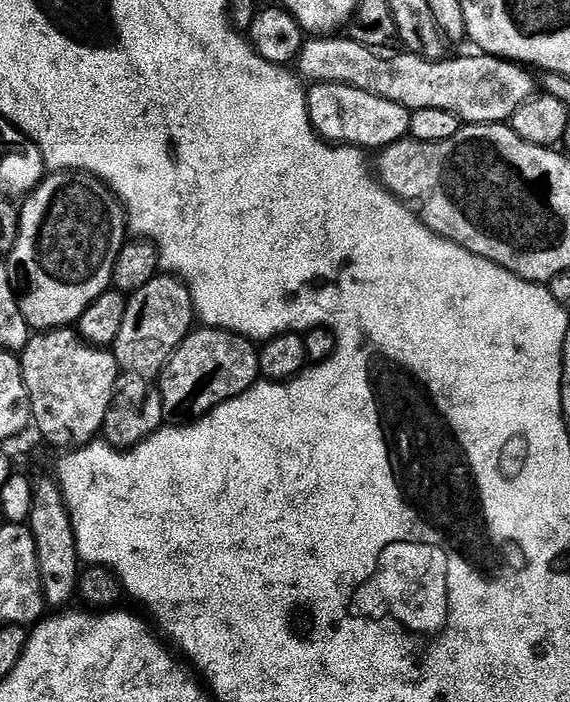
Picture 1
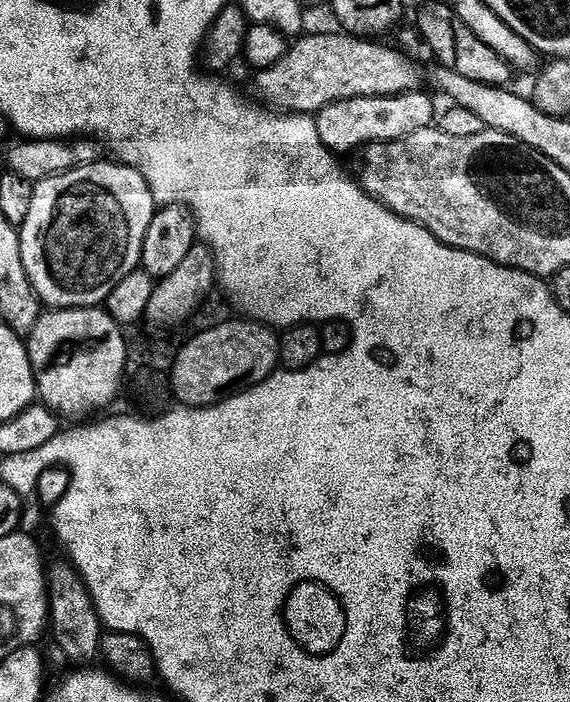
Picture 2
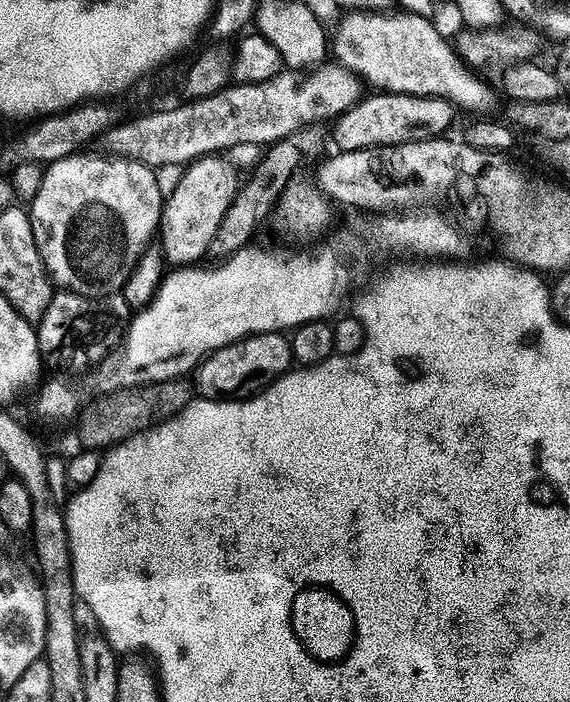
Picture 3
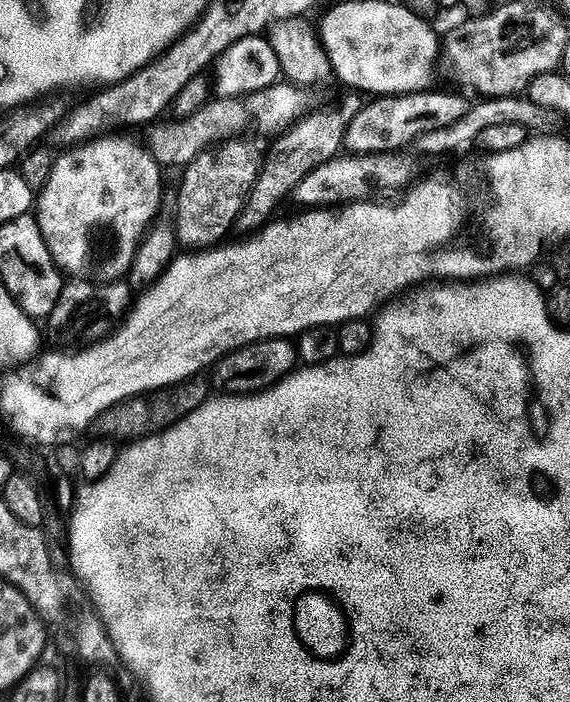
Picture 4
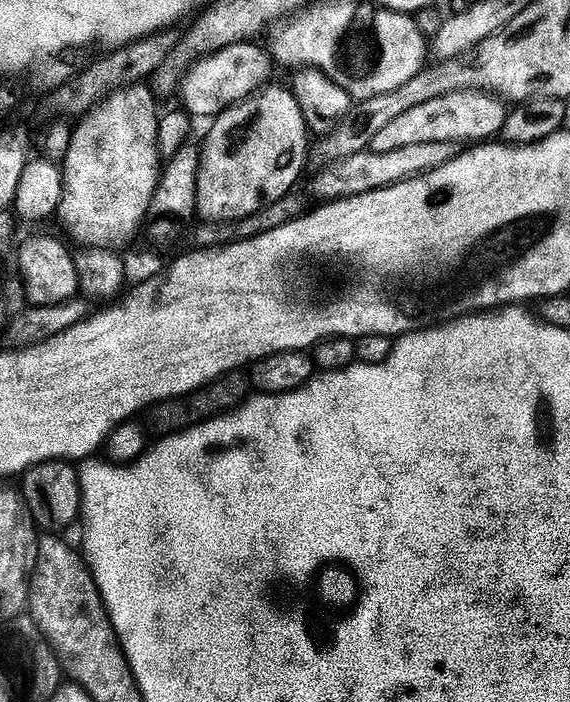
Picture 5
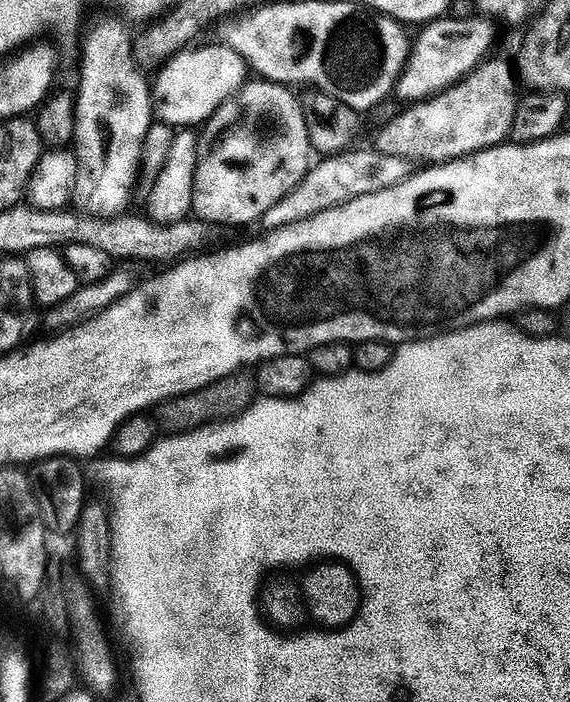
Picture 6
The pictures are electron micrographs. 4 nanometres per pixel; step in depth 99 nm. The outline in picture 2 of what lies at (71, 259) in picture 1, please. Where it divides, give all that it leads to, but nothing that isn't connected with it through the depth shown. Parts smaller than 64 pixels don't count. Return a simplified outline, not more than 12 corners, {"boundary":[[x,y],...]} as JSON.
{"boundary":[[135,167],[38,181],[22,262],[48,310],[107,305],[158,213]]}

